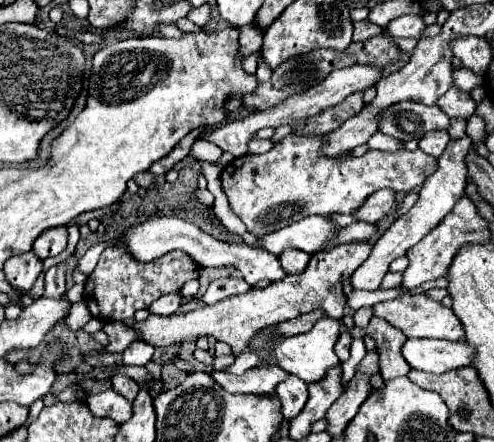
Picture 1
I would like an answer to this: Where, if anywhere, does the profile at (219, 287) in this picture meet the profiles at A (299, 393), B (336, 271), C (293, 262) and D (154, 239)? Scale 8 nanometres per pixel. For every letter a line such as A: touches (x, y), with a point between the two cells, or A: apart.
A: apart
B: touches (230, 297)
C: apart
D: touches (245, 280)

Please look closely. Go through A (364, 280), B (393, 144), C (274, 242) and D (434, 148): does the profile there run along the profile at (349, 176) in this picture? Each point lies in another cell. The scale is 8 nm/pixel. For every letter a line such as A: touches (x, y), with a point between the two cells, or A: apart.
A: touches (432, 173)
B: touches (386, 152)
C: touches (292, 223)
D: touches (427, 152)

